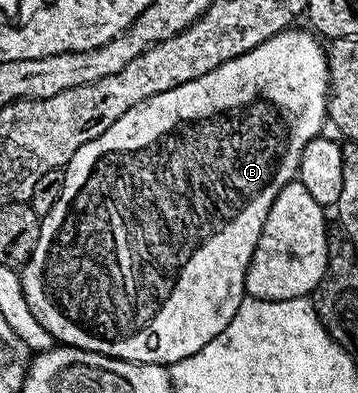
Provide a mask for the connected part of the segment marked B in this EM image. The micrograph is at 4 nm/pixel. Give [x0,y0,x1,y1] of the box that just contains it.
[19,28,328,364]

